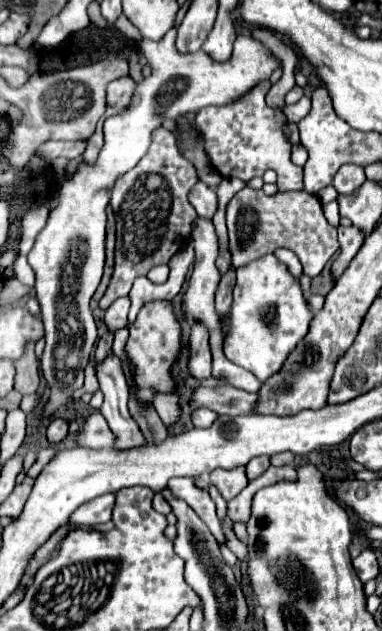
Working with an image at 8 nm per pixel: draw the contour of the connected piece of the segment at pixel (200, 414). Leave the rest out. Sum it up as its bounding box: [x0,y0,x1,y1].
[192,408,216,428]

